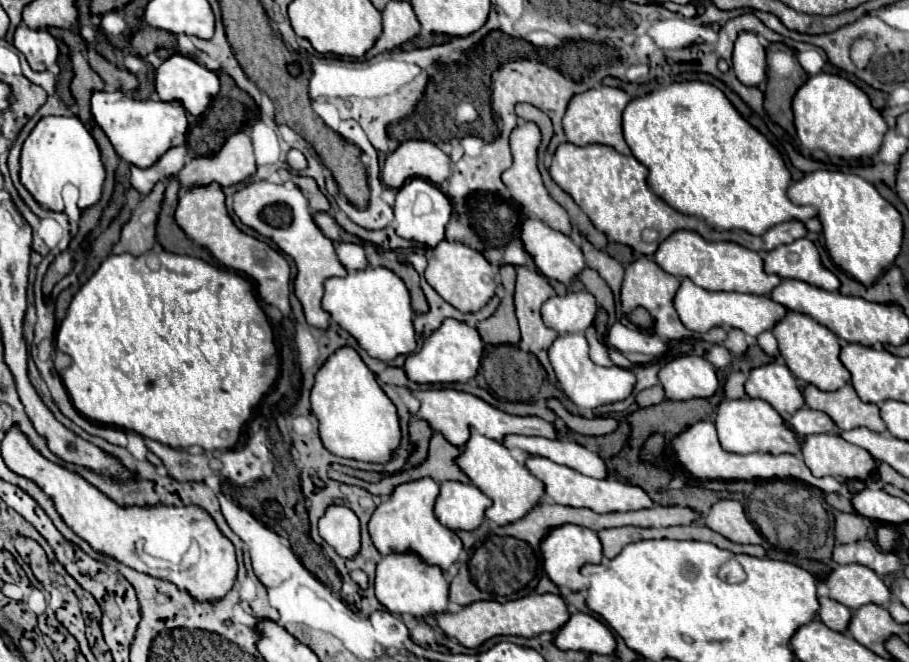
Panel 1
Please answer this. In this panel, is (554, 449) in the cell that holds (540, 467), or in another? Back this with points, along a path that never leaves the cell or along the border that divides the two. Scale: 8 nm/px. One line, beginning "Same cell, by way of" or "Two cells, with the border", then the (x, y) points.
Two cells, with the border (526, 455), (549, 458), (552, 462), (556, 462), (556, 464), (568, 466), (568, 468), (573, 468), (592, 478), (604, 479), (613, 475)

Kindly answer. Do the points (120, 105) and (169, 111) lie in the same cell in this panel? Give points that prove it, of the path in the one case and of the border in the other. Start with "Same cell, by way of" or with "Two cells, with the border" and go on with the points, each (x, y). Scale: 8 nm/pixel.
Same cell, by way of (144, 111)

